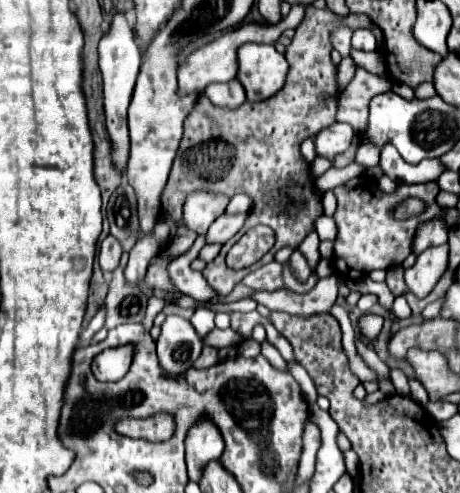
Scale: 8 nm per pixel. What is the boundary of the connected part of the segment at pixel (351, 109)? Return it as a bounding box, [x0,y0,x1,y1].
[336,66,392,136]

